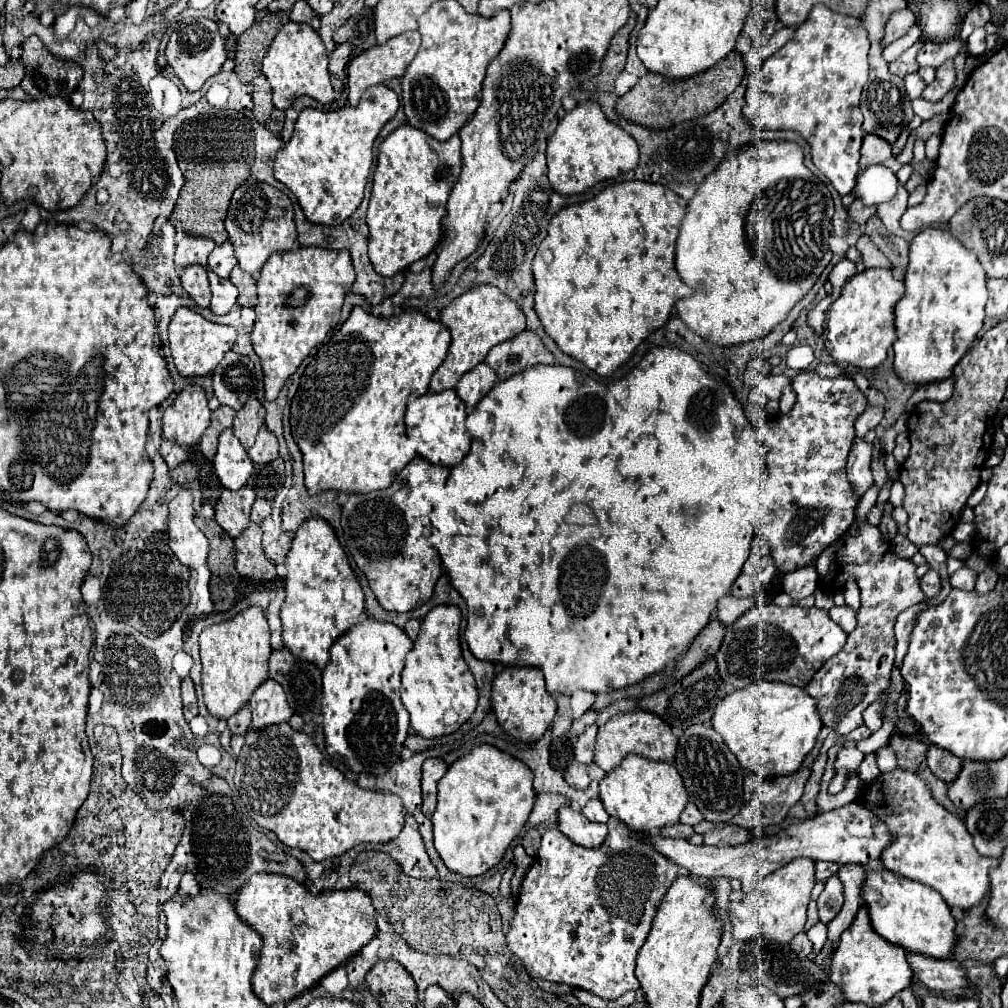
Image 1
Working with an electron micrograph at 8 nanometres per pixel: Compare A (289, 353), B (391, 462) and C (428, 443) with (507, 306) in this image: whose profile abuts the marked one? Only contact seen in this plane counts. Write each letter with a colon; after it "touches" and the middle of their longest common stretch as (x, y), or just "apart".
A: apart
B: touches (445, 355)
C: touches (444, 390)

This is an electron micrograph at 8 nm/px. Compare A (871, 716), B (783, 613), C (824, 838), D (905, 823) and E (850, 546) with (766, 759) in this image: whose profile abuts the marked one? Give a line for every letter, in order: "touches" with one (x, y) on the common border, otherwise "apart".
A: apart
B: touches (770, 680)
C: apart
D: apart
E: touches (816, 704)

